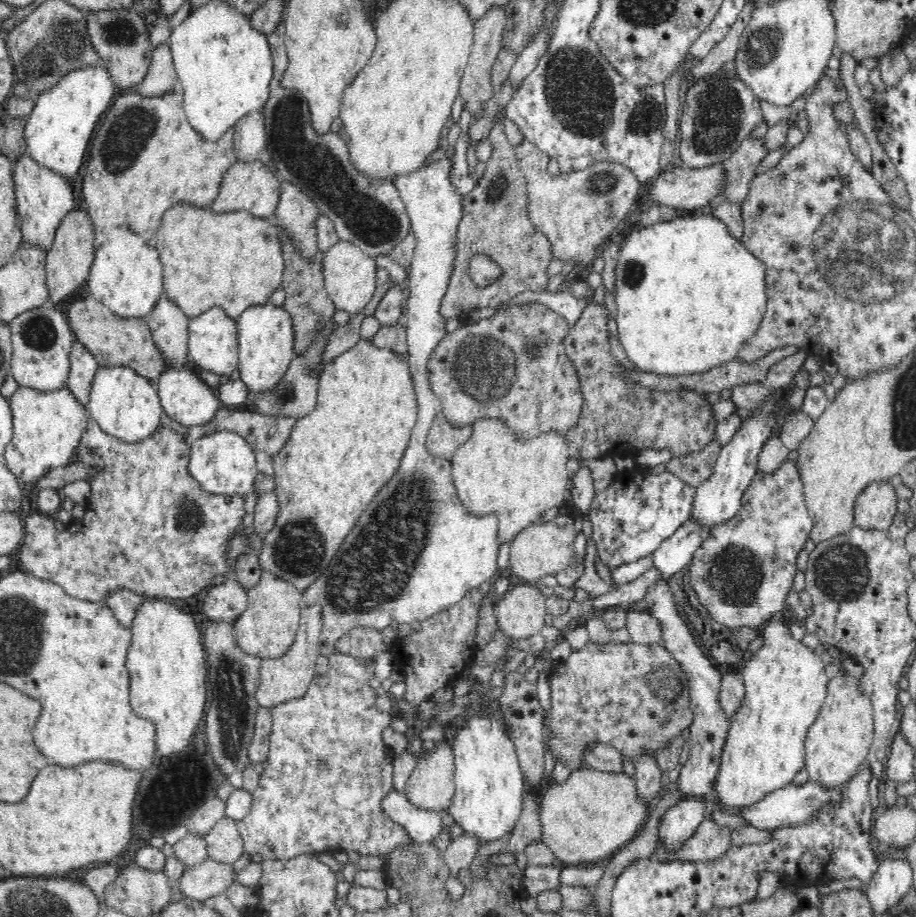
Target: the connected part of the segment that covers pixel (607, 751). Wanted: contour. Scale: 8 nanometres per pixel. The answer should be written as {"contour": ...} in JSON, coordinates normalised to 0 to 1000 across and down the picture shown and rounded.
{"contour":[[[642,809],[633,818],[633,833],[648,840],[678,840],[678,819],[668,812]]]}

